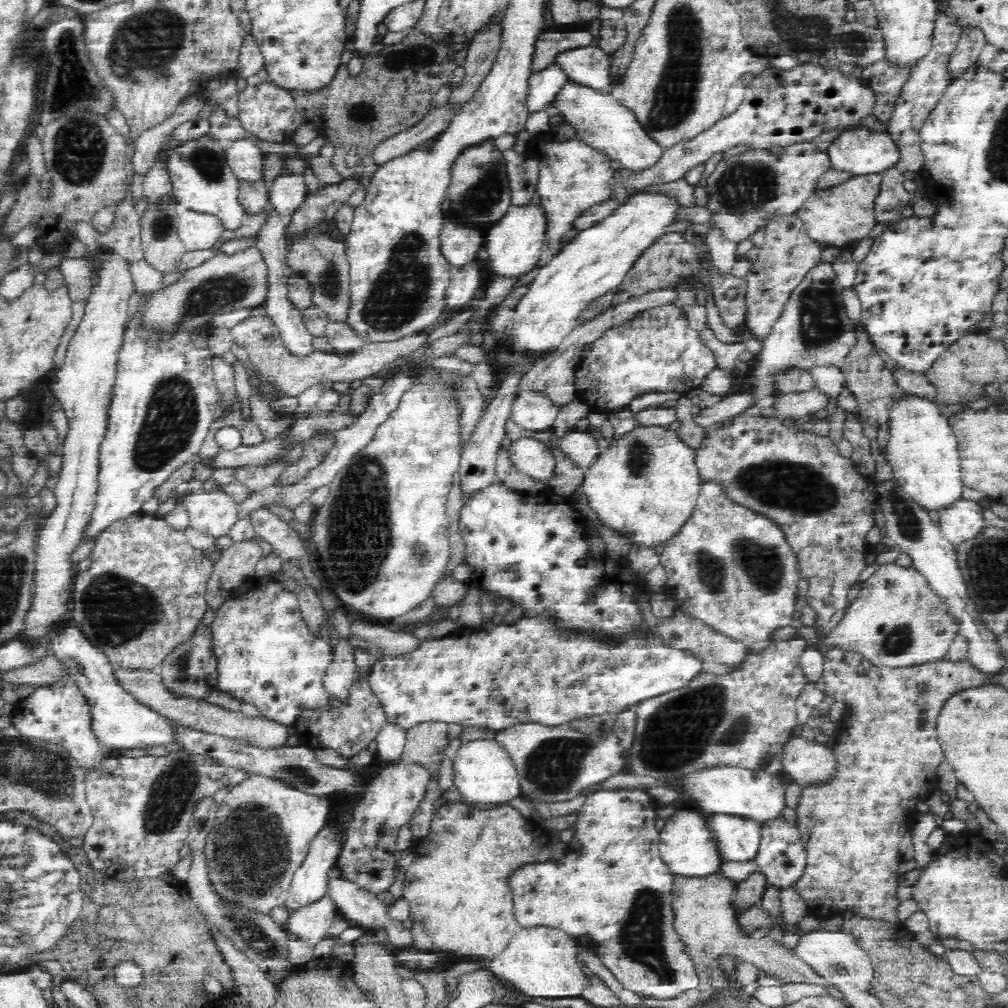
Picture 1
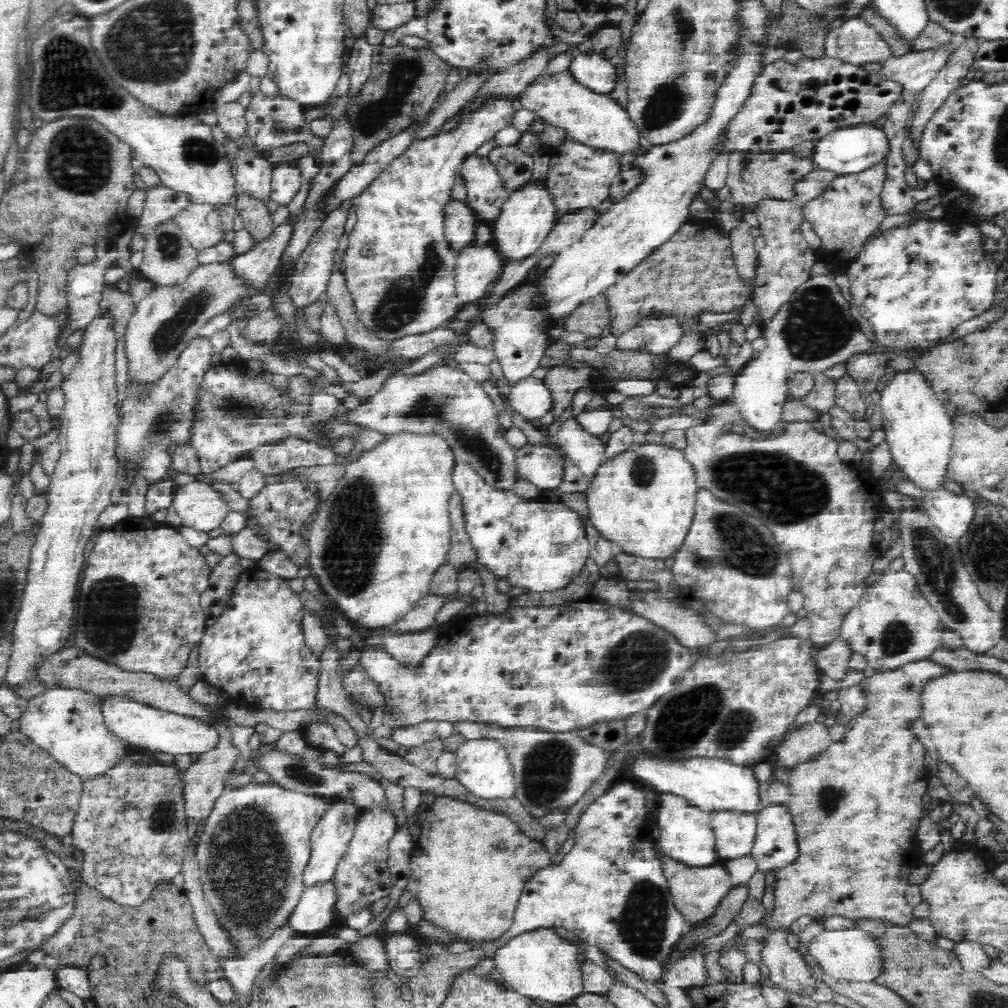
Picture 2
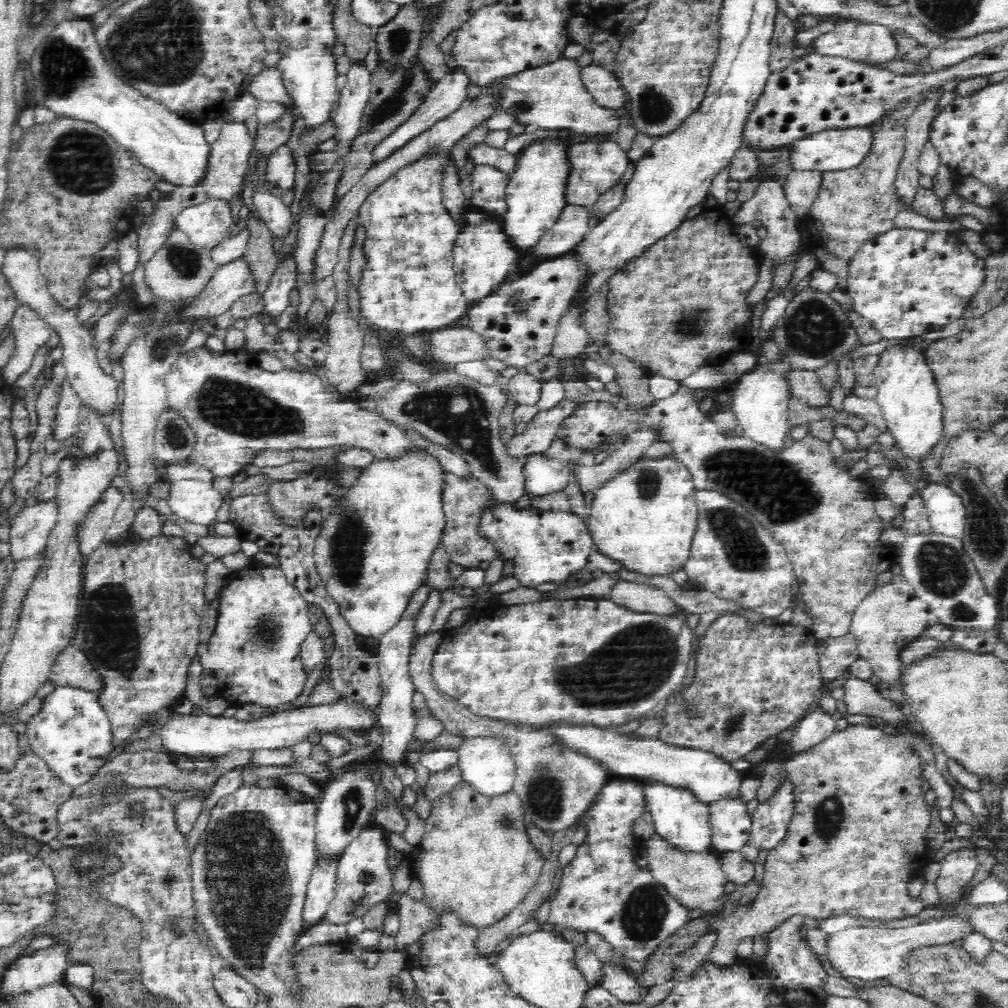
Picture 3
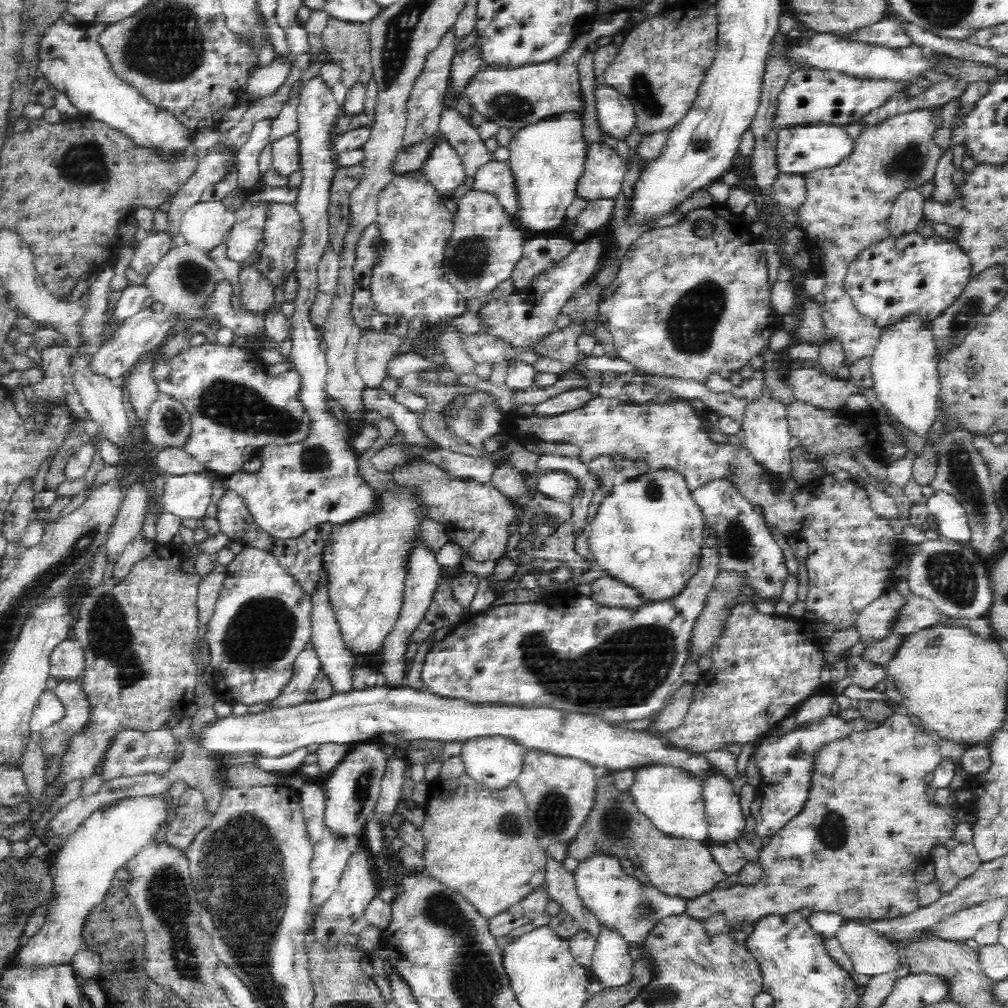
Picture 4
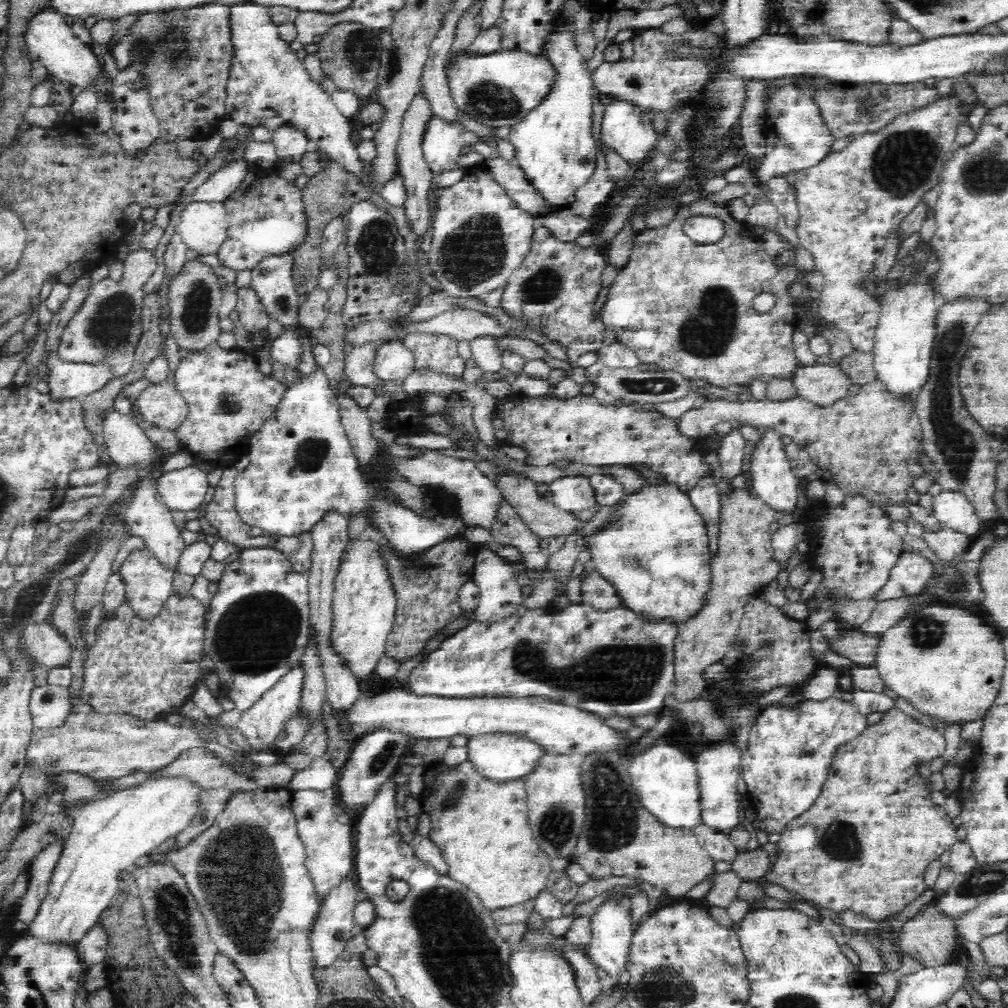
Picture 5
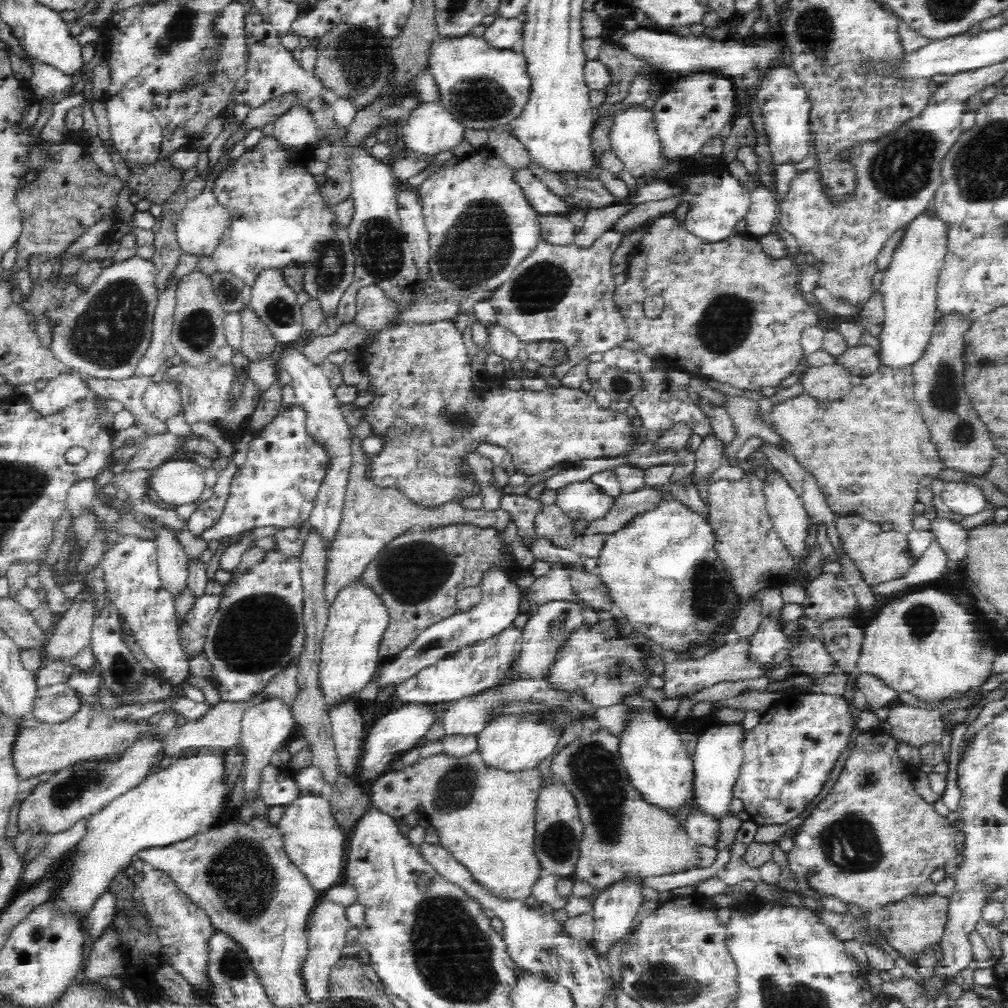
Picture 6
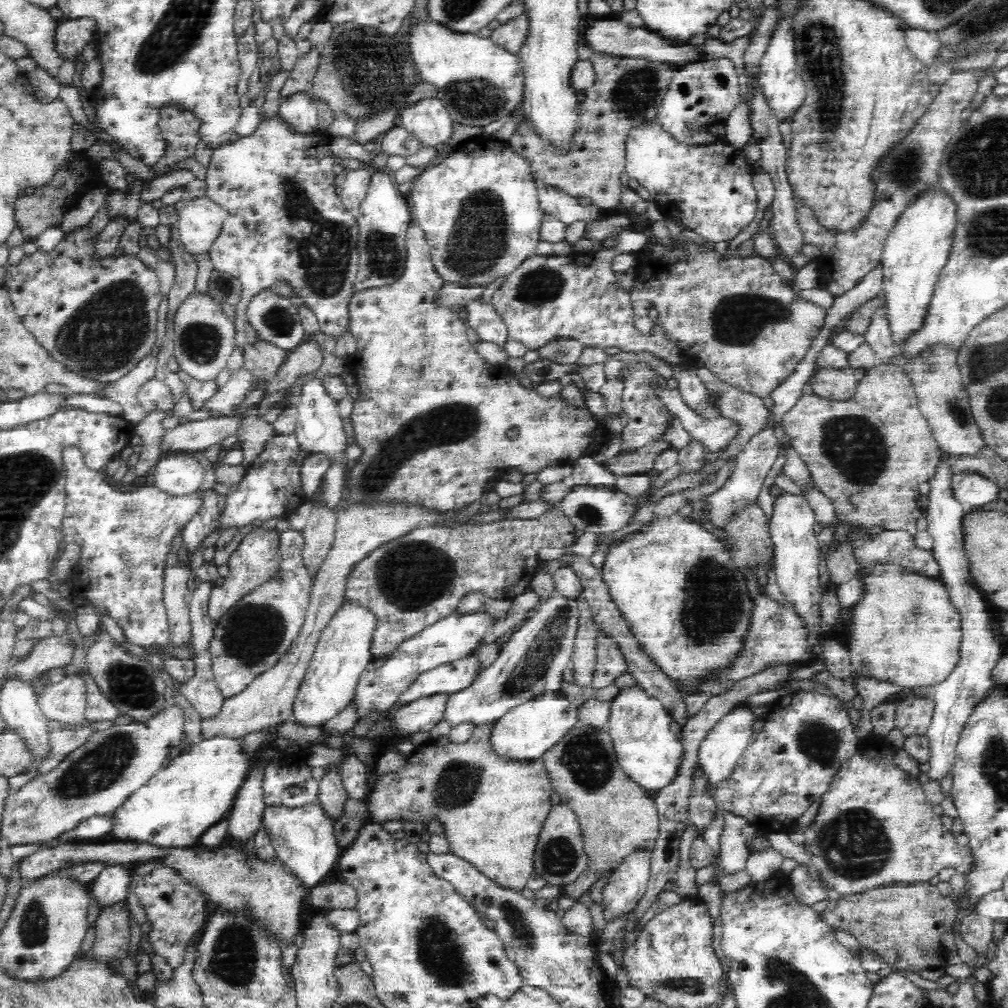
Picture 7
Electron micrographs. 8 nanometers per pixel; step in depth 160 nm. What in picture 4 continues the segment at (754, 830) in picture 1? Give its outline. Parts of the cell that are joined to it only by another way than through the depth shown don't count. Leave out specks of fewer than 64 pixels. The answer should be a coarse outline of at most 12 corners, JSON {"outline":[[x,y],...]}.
{"outline":[[716,770],[702,786],[708,841],[734,843],[746,819]]}

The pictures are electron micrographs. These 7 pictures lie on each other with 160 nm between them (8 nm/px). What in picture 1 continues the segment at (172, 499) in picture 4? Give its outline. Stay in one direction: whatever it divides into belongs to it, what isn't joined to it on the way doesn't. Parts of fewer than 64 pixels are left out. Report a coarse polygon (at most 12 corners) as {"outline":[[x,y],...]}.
{"outline":[[221,489],[185,494],[189,527],[216,539],[239,520]]}

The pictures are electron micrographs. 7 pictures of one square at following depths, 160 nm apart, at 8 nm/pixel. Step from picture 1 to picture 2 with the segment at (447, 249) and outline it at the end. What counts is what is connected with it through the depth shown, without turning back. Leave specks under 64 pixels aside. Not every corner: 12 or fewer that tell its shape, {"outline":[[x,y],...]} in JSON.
{"outline":[[463,200],[445,207],[444,236],[450,250],[475,242],[476,213]]}

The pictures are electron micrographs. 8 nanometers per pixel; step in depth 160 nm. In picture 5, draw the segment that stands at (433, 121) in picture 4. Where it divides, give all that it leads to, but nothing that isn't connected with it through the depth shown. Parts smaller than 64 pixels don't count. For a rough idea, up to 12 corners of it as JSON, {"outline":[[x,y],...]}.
{"outline":[[424,90],[403,115],[396,156],[404,214],[418,240],[429,234],[434,189],[422,140],[433,111]]}

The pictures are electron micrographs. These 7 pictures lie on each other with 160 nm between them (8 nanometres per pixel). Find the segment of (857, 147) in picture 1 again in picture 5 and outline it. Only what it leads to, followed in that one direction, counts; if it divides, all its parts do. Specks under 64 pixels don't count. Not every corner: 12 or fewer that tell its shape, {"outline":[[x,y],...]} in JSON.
{"outline":[[798,86],[766,107],[756,183],[818,166],[834,135]]}

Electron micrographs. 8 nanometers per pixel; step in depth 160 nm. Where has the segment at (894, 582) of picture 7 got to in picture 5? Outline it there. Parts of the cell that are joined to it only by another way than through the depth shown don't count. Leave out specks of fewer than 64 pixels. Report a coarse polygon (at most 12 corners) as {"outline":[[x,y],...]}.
{"outline":[[933,602],[875,668],[917,715],[983,720],[1007,664],[994,628]]}

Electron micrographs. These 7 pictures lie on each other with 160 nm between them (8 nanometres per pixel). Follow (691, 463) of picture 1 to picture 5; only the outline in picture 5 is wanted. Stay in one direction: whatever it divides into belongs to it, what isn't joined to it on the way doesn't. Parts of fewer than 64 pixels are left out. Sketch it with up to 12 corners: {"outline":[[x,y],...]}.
{"outline":[[658,480],[588,537],[623,606],[683,624],[710,588],[706,524]]}

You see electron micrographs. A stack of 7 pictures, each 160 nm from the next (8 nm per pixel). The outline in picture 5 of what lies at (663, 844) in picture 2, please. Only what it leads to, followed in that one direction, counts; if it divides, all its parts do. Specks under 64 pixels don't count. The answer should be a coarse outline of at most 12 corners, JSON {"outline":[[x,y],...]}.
{"outline":[[672,736],[629,757],[642,807],[663,827],[702,824],[697,768]]}

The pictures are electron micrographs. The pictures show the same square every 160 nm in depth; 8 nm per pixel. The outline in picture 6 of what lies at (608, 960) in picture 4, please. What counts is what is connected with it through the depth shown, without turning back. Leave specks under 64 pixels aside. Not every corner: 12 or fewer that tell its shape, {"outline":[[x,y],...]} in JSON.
{"outline":[[638,878],[606,886],[593,902],[593,951],[626,939],[644,900]]}

